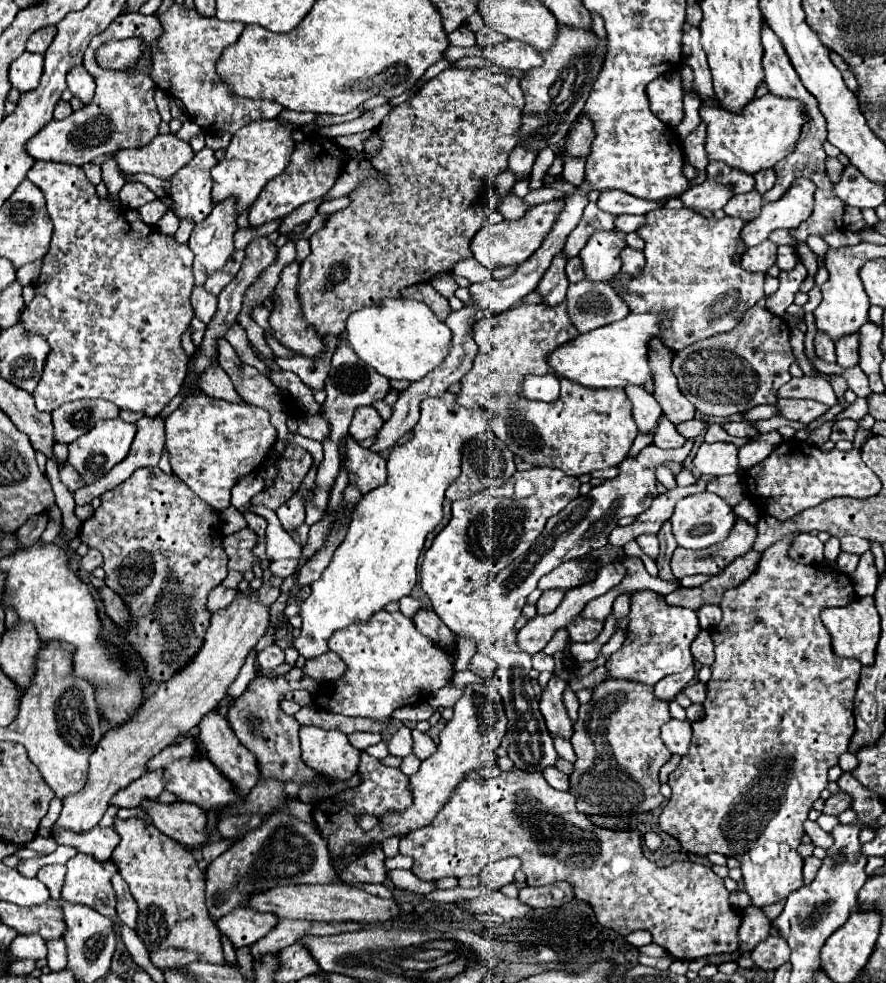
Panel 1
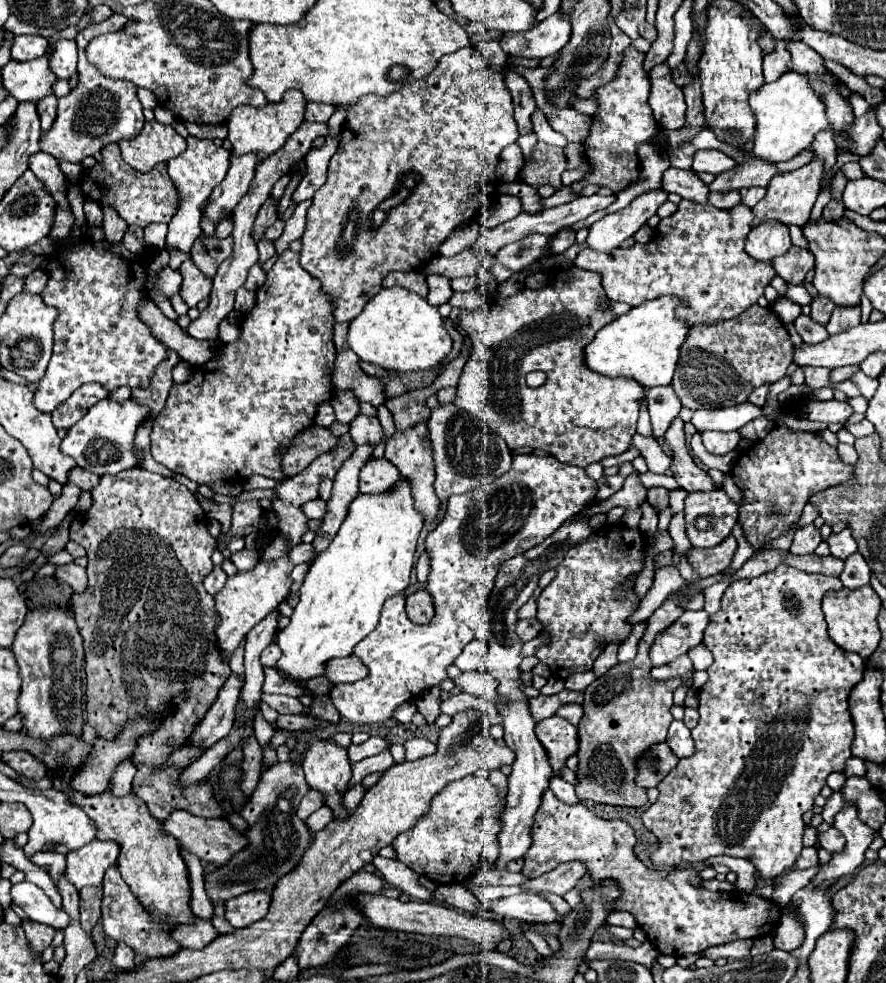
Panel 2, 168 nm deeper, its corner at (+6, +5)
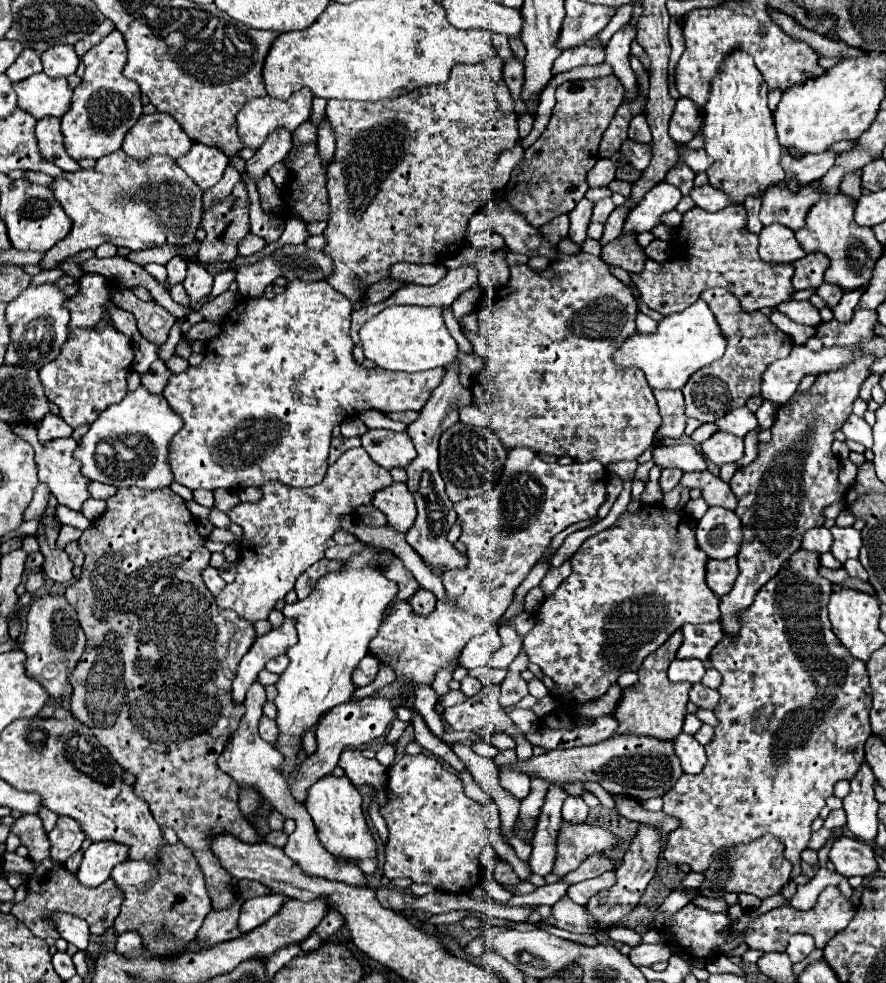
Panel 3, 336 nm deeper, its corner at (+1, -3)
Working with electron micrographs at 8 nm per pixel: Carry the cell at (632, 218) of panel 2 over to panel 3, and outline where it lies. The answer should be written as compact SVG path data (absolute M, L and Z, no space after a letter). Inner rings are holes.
M659 182L645 194L645 200L629 212L623 232L641 234L645 230L653 230L657 224L661 224L661 214L673 210L681 198L683 194L677 186L669 182Z

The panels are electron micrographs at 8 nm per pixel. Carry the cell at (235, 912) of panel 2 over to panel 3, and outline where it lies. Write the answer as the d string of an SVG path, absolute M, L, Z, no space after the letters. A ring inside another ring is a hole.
M265 894L259 898L251 898L243 904L239 916L239 930L249 932L261 924L265 924L271 916L275 916L285 904L285 896L281 894Z

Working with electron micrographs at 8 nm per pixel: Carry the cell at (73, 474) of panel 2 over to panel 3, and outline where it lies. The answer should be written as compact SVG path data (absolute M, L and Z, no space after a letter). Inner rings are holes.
M91 482L91 484L89 484L89 492L91 492L91 496L97 498L97 500L107 500L109 496L117 494L117 488L113 488L113 486L109 486L109 484L101 484L101 482Z

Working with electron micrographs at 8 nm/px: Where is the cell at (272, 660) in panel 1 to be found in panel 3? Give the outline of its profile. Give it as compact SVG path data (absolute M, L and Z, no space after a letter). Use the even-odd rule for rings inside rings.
M285 654L273 658L273 660L269 660L269 662L265 664L265 668L267 668L269 672L275 672L275 674L281 674L287 666L289 666L289 658L287 658Z

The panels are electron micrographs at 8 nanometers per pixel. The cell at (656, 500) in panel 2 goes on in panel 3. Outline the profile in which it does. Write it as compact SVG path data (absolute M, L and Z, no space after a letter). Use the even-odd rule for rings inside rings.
M665 468L665 470L661 472L661 480L659 480L663 492L673 490L673 488L677 486L677 482L679 482L681 476L683 476L683 470L679 470L679 468Z

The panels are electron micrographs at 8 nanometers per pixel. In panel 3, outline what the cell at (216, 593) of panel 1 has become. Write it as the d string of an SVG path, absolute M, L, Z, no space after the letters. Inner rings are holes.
M207 566L207 568L201 572L201 576L203 576L203 582L205 582L205 586L211 590L211 594L213 594L213 596L217 596L217 594L223 590L225 580L219 576L217 568Z

